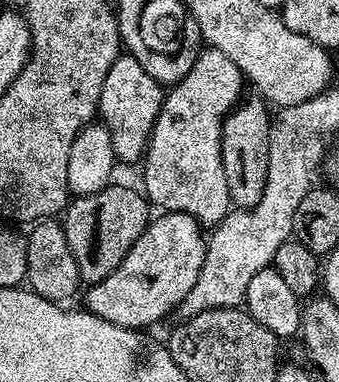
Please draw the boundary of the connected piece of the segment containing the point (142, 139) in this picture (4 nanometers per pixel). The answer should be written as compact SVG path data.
M122 55L111 63L111 71L107 71L107 79L103 79L103 91L97 104L100 120L107 127L111 135L111 147L115 151L118 162L140 162L149 147L149 136L153 134L153 124L165 102L166 90L151 79L139 59Z

